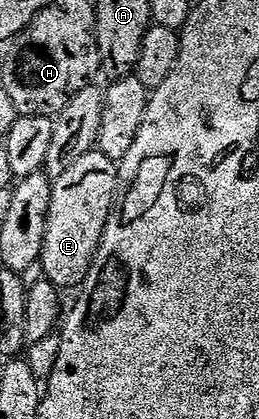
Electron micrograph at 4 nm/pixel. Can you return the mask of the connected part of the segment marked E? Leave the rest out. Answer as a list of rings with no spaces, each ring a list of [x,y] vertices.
[[[98,149],[83,155],[74,165],[70,165],[70,169],[66,169],[66,173],[62,173],[62,177],[54,180],[45,227],[45,243],[38,262],[40,267],[44,266],[43,278],[48,279],[54,286],[61,289],[79,288],[84,284],[92,268],[92,263],[96,259],[108,219],[112,216],[118,202],[118,188],[120,186],[120,173],[117,164],[112,163],[110,157],[106,157]]]

